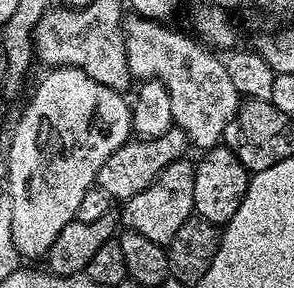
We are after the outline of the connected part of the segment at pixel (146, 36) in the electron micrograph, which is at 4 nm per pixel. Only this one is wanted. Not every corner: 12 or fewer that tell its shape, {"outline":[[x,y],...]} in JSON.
{"outline":[[154,18],[123,24],[132,79],[160,81],[206,152],[241,96],[226,61]]}

